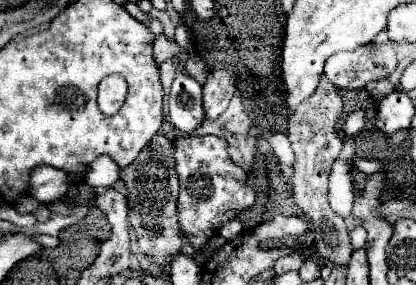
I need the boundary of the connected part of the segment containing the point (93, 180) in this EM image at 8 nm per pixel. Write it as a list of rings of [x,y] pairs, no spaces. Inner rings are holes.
[[[101,155],[85,175],[85,181],[91,187],[111,187],[117,179],[119,179],[119,167],[107,155]]]

